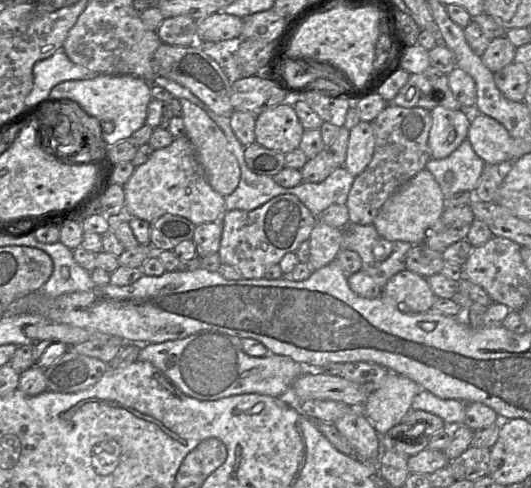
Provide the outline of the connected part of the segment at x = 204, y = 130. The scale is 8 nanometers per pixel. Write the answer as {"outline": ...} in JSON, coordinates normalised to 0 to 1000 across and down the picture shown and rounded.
{"outline":[[[337,203],[345,225],[350,281],[365,303],[373,332],[395,381],[426,404],[439,395],[452,371],[452,342],[441,316],[431,305],[429,289],[414,260],[394,236],[352,203]]]}

